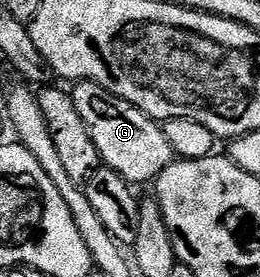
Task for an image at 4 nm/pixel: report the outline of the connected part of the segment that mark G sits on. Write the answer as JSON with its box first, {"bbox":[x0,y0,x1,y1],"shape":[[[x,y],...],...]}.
{"bbox":[70,80,173,186],"shape":[[[92,80],[78,81],[70,89],[70,94],[73,98],[73,106],[77,106],[77,114],[81,114],[81,122],[85,122],[91,135],[91,141],[97,146],[100,161],[116,172],[118,176],[123,177],[128,184],[138,186],[138,184],[148,183],[147,185],[150,185],[158,180],[159,176],[173,162],[173,153],[162,127],[143,113],[140,108],[134,108],[129,102],[125,102],[125,98],[117,98],[117,94],[105,90],[105,86],[94,84]]]}

